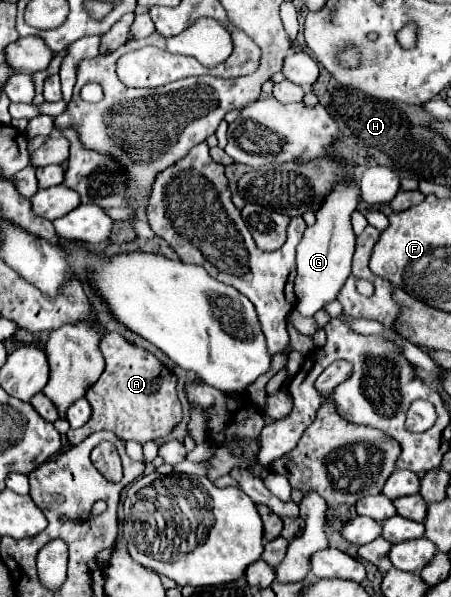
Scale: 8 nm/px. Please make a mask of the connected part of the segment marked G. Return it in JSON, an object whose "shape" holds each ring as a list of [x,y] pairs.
{"shape":[[[349,179],[337,181],[333,185],[331,193],[325,195],[325,201],[319,207],[319,211],[315,213],[315,217],[317,217],[315,225],[305,229],[303,239],[297,245],[297,261],[295,261],[297,263],[297,277],[295,277],[297,303],[295,303],[295,309],[303,317],[313,317],[327,303],[335,301],[341,287],[345,285],[345,281],[351,273],[351,257],[353,257],[353,251],[355,251],[355,235],[353,235],[353,229],[351,229],[351,213],[357,209],[357,205],[359,205],[359,185],[357,185],[357,181],[349,181]]]}

